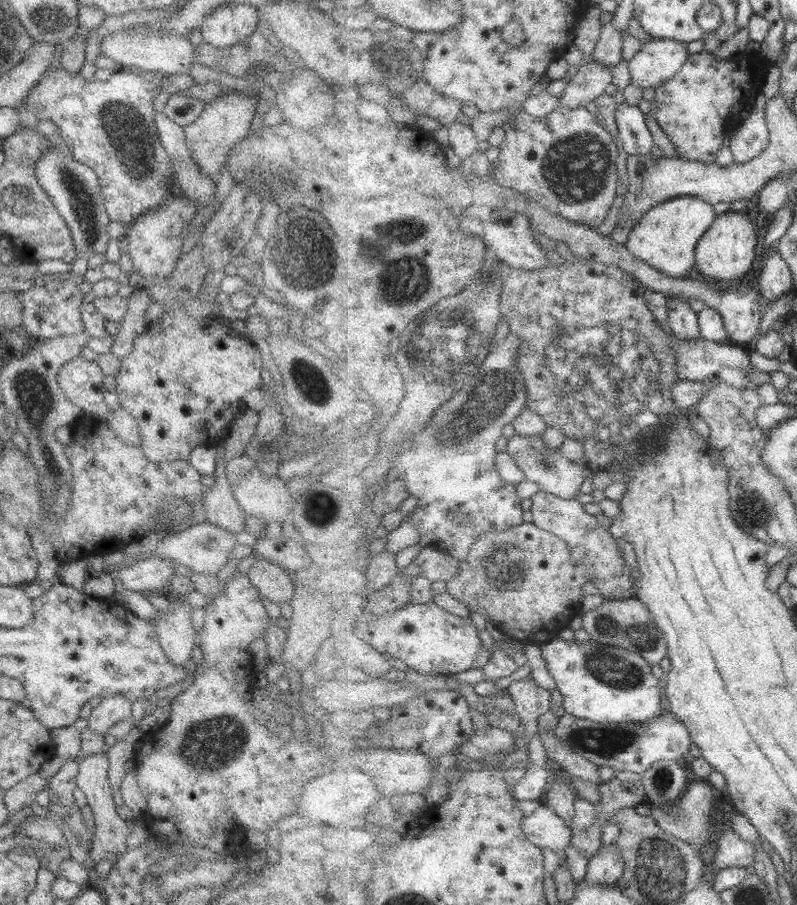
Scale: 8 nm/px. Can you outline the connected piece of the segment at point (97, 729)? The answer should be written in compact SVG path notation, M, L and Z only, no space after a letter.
M119 693L101 698L100 703L91 709L86 728L91 733L105 736L112 724L131 717L131 703Z

